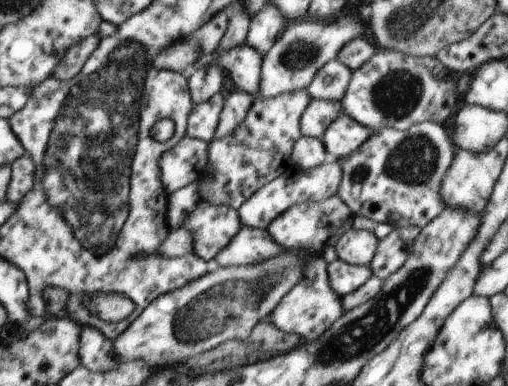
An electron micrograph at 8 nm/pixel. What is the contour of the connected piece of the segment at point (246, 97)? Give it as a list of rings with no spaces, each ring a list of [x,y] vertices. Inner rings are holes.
[[[238,91],[232,92],[223,102],[223,109],[219,116],[219,123],[215,130],[216,139],[228,136],[246,118],[252,106],[254,97],[251,94]]]

